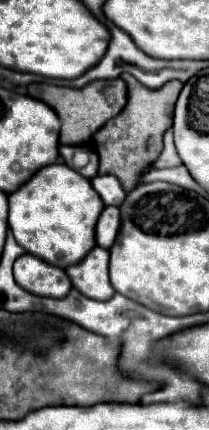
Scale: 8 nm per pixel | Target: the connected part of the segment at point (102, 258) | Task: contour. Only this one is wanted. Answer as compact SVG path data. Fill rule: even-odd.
M96 246L92 252L88 252L84 260L68 266L66 272L74 288L88 298L110 300L116 294L116 290L112 288L108 278L108 258L110 258L110 252L106 248Z

